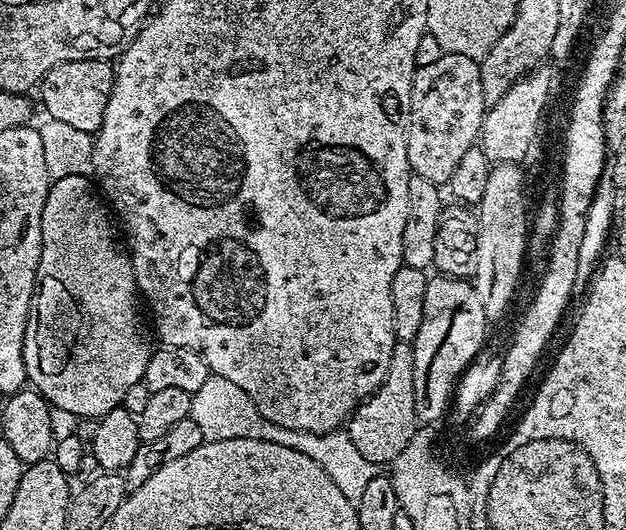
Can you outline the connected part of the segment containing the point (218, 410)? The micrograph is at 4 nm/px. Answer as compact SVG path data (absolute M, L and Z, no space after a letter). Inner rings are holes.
M211 375L204 379L200 391L192 394L190 399L190 416L200 427L203 438L208 441L219 441L220 439L258 439L268 443L280 443L284 447L290 447L303 453L317 463L321 469L340 487L344 493L344 499L357 503L360 495L364 495L368 483L376 475L376 466L356 448L352 443L349 432L335 431L332 433L307 433L295 429L285 429L276 423L272 423L252 403L252 399L236 383L232 383L223 377Z

